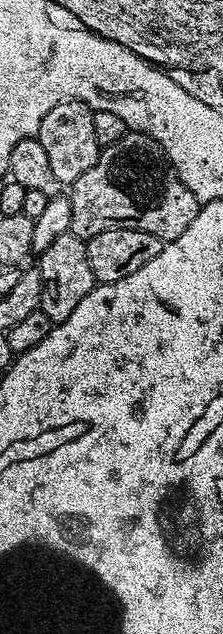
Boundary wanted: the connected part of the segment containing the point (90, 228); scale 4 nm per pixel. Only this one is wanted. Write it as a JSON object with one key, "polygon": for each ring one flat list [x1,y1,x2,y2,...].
{"polygon":[[137,132,101,147,96,164,69,187,68,197,72,204,70,233,83,240,108,232,108,228,136,228,152,232,163,243,171,242,196,220,200,205,167,165,160,144]]}

